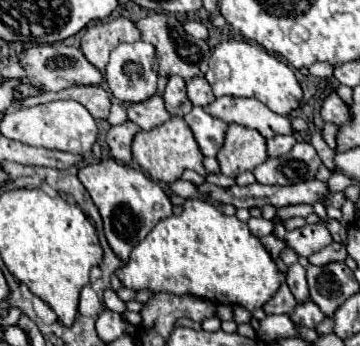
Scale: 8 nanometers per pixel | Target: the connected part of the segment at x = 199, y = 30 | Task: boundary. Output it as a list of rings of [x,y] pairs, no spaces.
[[[186,21],[184,29],[188,35],[192,35],[196,39],[208,39],[208,29],[200,21]]]

